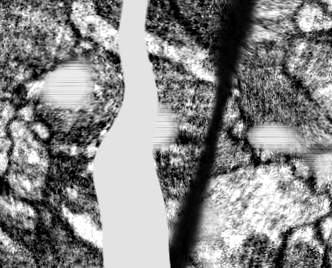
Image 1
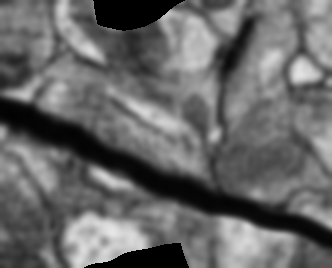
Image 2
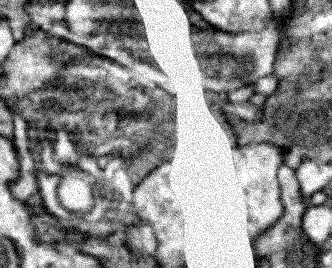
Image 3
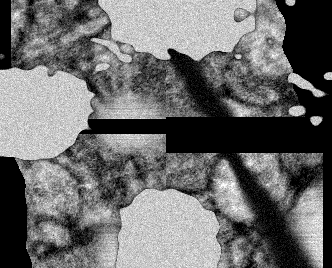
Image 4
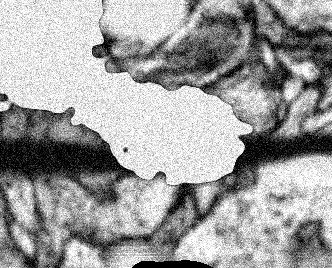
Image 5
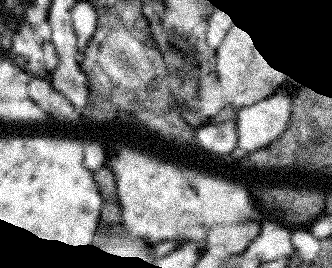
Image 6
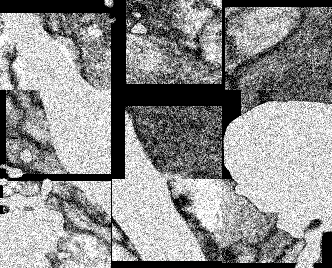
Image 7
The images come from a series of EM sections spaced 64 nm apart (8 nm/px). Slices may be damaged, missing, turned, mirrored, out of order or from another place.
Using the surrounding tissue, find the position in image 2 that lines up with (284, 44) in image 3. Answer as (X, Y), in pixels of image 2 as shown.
(231, 83)

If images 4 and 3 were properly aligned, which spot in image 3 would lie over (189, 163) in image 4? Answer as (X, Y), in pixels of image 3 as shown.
(152, 144)

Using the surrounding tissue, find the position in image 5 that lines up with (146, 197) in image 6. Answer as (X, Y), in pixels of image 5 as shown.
(137, 207)

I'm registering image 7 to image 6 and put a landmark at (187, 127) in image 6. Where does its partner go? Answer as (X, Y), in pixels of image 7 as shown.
(188, 53)

